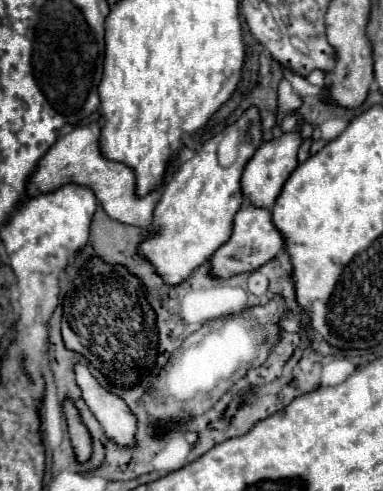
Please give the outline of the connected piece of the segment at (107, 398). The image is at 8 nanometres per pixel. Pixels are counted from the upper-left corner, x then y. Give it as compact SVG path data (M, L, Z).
M76 365L76 381L88 407L94 411L102 429L106 431L106 437L118 447L136 447L138 427L136 415L130 411L130 407L120 397L110 393L104 385L100 385L84 365Z

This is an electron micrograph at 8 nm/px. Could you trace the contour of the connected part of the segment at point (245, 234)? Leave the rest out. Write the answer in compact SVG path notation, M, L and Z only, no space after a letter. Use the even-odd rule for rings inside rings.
M246 205L234 217L234 231L232 231L230 239L224 245L220 245L218 251L212 255L214 275L216 277L232 277L242 271L256 271L260 265L274 259L282 247L284 247L284 237L274 227L270 209Z

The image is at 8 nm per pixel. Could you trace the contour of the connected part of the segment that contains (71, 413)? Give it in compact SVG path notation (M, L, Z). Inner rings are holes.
M64 399L62 403L62 411L68 423L68 435L70 435L70 443L74 447L74 455L78 463L86 463L92 457L92 435L90 429L82 423L80 419L80 411L74 407L72 399Z

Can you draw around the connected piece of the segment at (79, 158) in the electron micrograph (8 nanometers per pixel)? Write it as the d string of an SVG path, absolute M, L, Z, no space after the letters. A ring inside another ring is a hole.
M90 123L86 127L76 127L72 131L68 131L66 135L60 135L58 141L50 147L50 151L42 157L38 169L34 171L30 185L28 185L28 193L36 195L36 193L46 193L52 191L56 187L62 187L66 183L78 183L78 185L86 185L96 193L96 199L102 203L104 211L126 225L136 225L142 229L152 229L152 213L154 207L160 199L162 187L150 191L144 197L136 195L136 175L134 169L120 163L120 161L110 161L100 153L100 125L98 123Z

